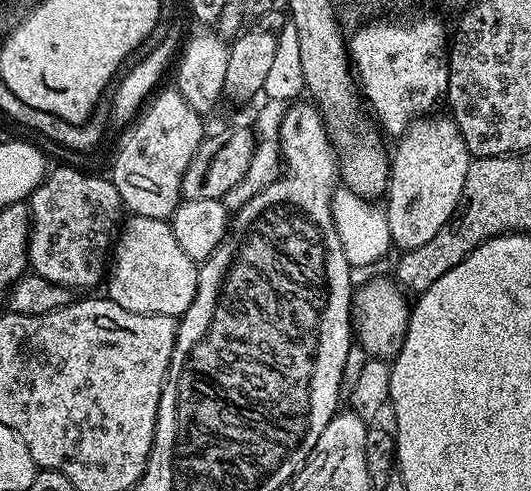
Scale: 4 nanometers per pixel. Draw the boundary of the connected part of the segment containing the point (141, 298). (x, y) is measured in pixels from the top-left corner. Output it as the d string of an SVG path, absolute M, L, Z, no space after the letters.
M132 215L124 221L112 247L105 284L111 302L141 315L179 318L195 299L198 280L198 265L181 251L168 221L139 215Z

